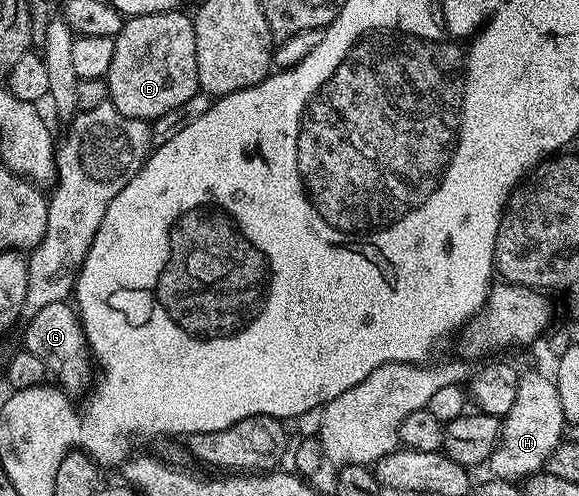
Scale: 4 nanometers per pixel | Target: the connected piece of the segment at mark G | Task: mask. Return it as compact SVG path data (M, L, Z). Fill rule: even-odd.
M56 300L43 306L43 310L32 313L28 319L29 325L25 328L24 351L35 354L35 358L40 358L46 373L66 393L81 392L85 387L88 389L90 387L91 353L85 334L81 330L81 320L77 317L74 305L64 300Z

